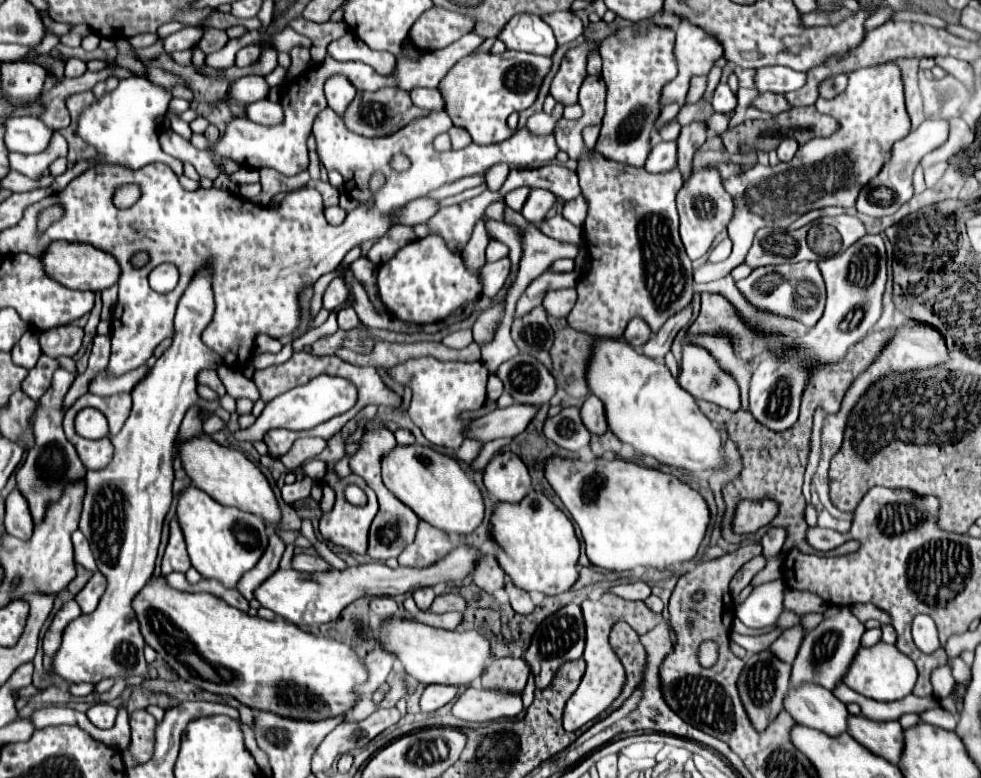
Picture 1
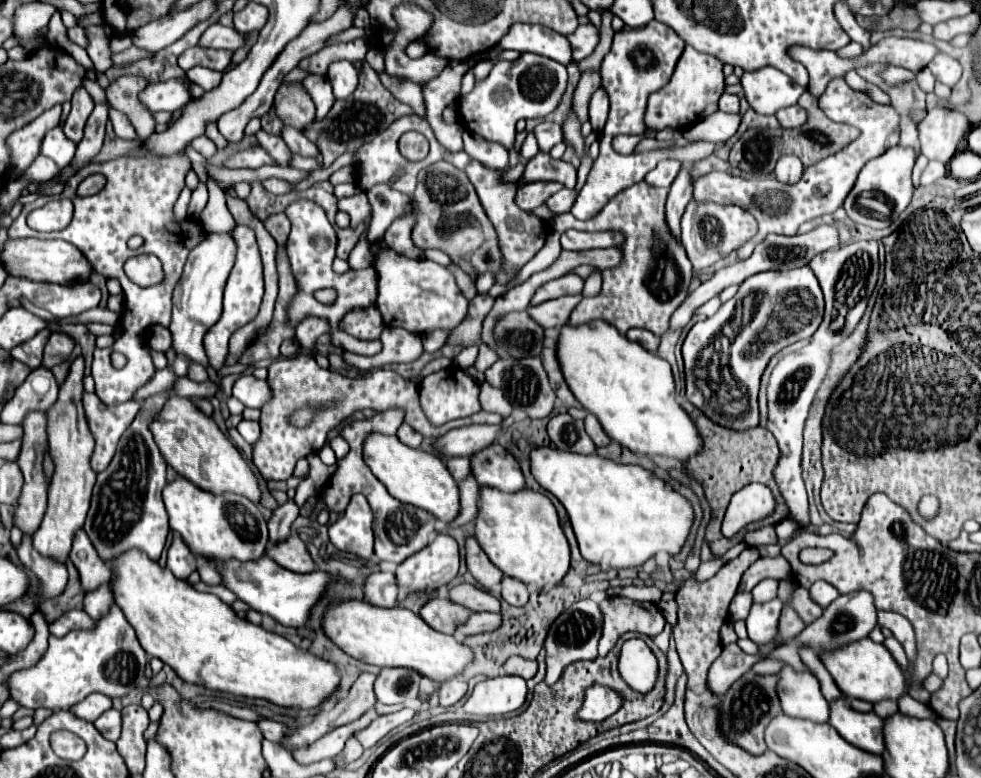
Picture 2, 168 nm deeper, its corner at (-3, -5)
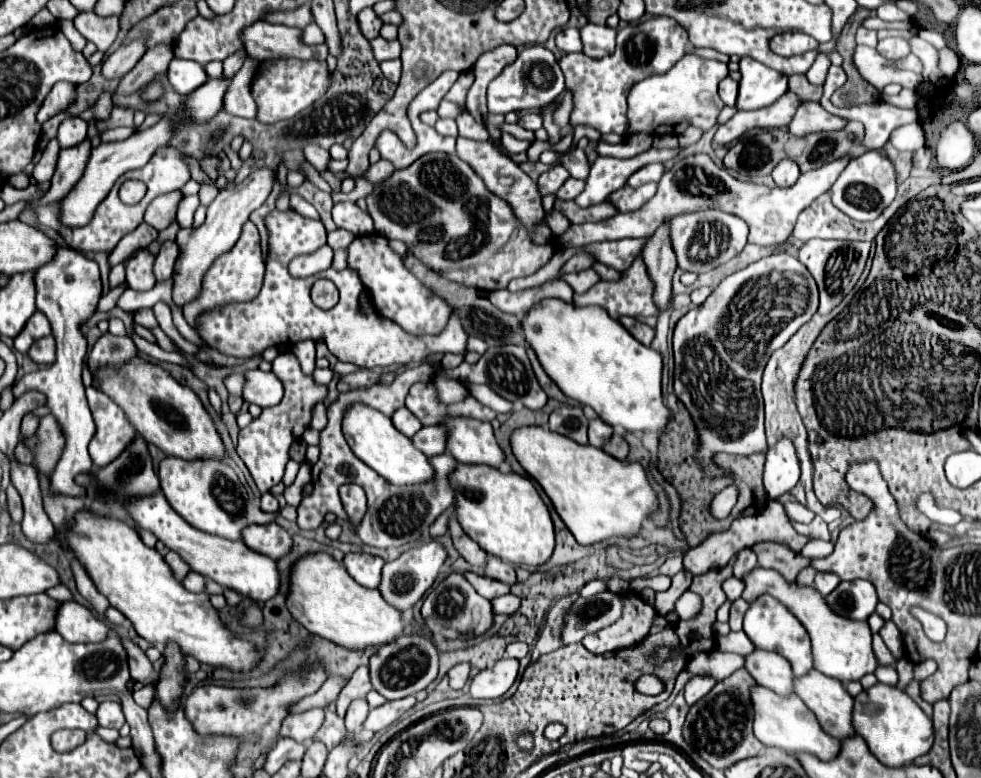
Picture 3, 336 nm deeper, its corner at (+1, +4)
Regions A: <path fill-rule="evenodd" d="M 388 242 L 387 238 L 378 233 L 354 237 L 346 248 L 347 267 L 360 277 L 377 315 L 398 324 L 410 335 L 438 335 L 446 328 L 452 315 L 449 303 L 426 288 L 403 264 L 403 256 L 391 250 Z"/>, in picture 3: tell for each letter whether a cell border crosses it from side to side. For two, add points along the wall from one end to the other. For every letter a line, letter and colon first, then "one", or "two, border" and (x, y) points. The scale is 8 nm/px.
A: one

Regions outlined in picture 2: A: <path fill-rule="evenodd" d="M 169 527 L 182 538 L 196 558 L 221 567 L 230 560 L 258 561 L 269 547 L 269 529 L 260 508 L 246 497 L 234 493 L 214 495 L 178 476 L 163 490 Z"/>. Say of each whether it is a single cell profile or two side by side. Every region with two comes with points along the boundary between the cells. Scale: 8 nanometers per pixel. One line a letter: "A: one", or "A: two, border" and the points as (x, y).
A: one

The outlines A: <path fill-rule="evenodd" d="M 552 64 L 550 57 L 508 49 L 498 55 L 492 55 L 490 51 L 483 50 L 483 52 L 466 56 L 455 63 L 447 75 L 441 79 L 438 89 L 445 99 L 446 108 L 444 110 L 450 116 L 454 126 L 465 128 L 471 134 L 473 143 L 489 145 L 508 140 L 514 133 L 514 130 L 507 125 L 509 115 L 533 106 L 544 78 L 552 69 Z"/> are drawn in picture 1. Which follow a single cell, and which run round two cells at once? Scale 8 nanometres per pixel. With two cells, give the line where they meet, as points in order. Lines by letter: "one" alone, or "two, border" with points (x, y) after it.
A: one

